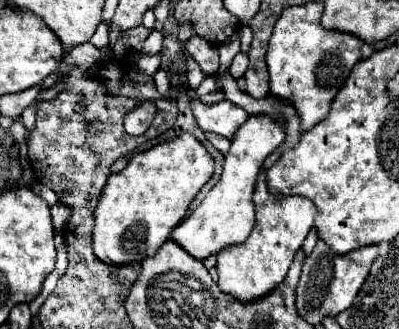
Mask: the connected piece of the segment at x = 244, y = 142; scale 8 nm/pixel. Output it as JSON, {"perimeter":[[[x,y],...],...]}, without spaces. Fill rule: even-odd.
{"perimeter":[[[250,115],[232,139],[220,181],[208,191],[202,205],[196,207],[196,211],[172,231],[170,239],[184,247],[184,251],[194,255],[198,261],[218,255],[218,251],[224,251],[236,243],[244,243],[254,227],[252,195],[258,171],[264,159],[284,143],[284,137],[286,133],[282,121],[272,121],[268,115]]]}

